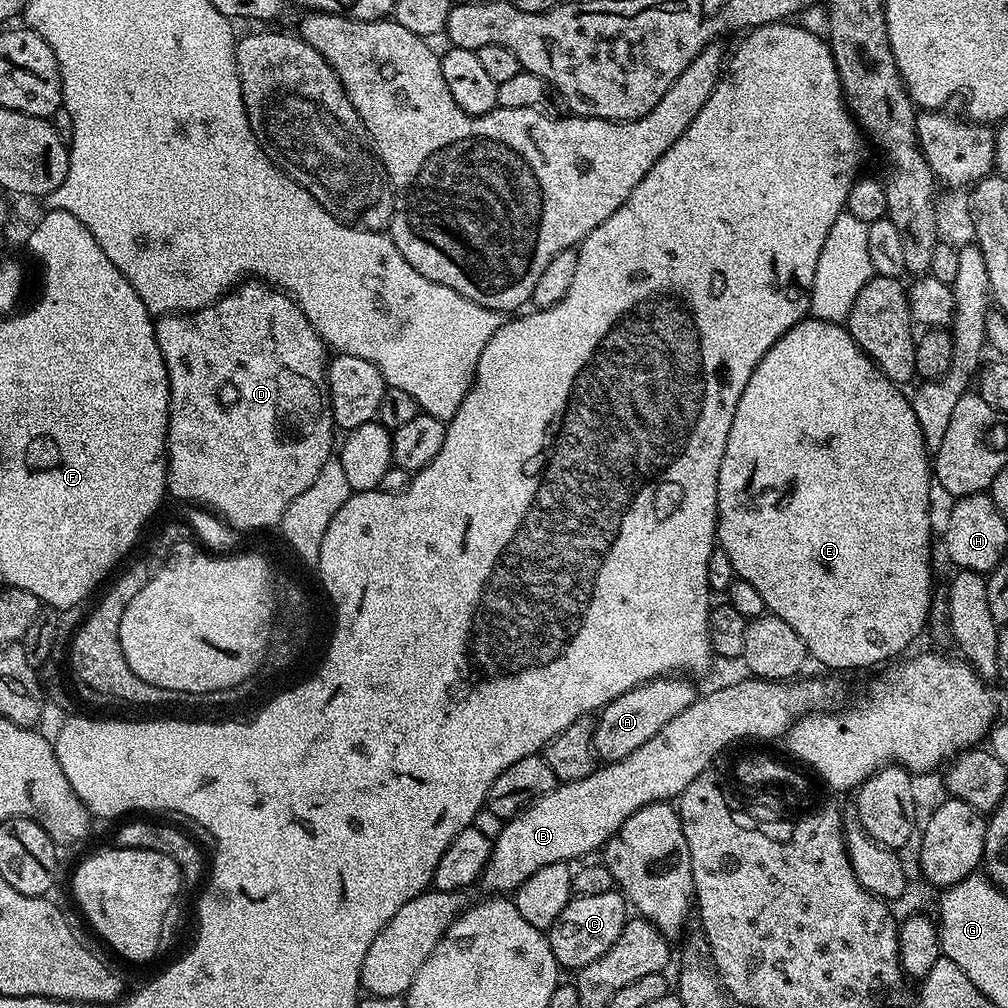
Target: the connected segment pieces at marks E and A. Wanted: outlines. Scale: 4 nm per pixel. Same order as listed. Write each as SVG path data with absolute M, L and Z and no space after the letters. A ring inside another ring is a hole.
M805 318L799 320L789 332L782 334L782 338L778 338L778 342L774 342L774 346L770 346L770 350L766 350L766 354L762 358L762 362L758 362L754 374L750 374L750 382L746 382L746 390L742 390L742 398L738 398L738 410L734 410L734 422L730 422L730 438L726 438L726 454L722 454L722 466L718 470L716 538L719 551L724 552L726 558L730 558L730 566L734 566L737 577L741 581L744 579L760 595L761 602L768 607L765 609L771 615L782 618L782 622L786 622L786 626L790 626L790 630L794 630L794 634L798 634L798 638L802 638L809 657L813 661L816 659L818 663L825 664L828 668L872 668L875 664L882 663L883 660L888 660L887 662L895 661L901 654L909 651L907 648L919 638L920 631L924 627L927 629L930 624L930 613L934 599L934 591L932 592L932 488L934 489L934 468L930 463L930 453L923 440L923 434L919 430L918 419L912 412L909 397L907 395L904 397L900 392L903 391L897 385L889 382L880 373L879 368L855 344L847 327L840 324L827 324L824 320L815 318Z
M680 674L660 676L631 688L626 694L610 701L605 708L599 709L596 733L592 739L595 755L604 762L621 760L634 754L642 742L650 742L650 738L654 738L654 734L658 734L666 722L682 714L682 710L686 710L686 706L696 700L698 689L688 680L691 679Z

